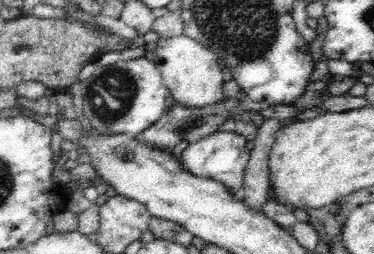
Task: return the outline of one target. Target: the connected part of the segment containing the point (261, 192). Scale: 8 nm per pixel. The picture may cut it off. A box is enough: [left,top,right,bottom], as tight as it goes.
[244,119,282,209]

